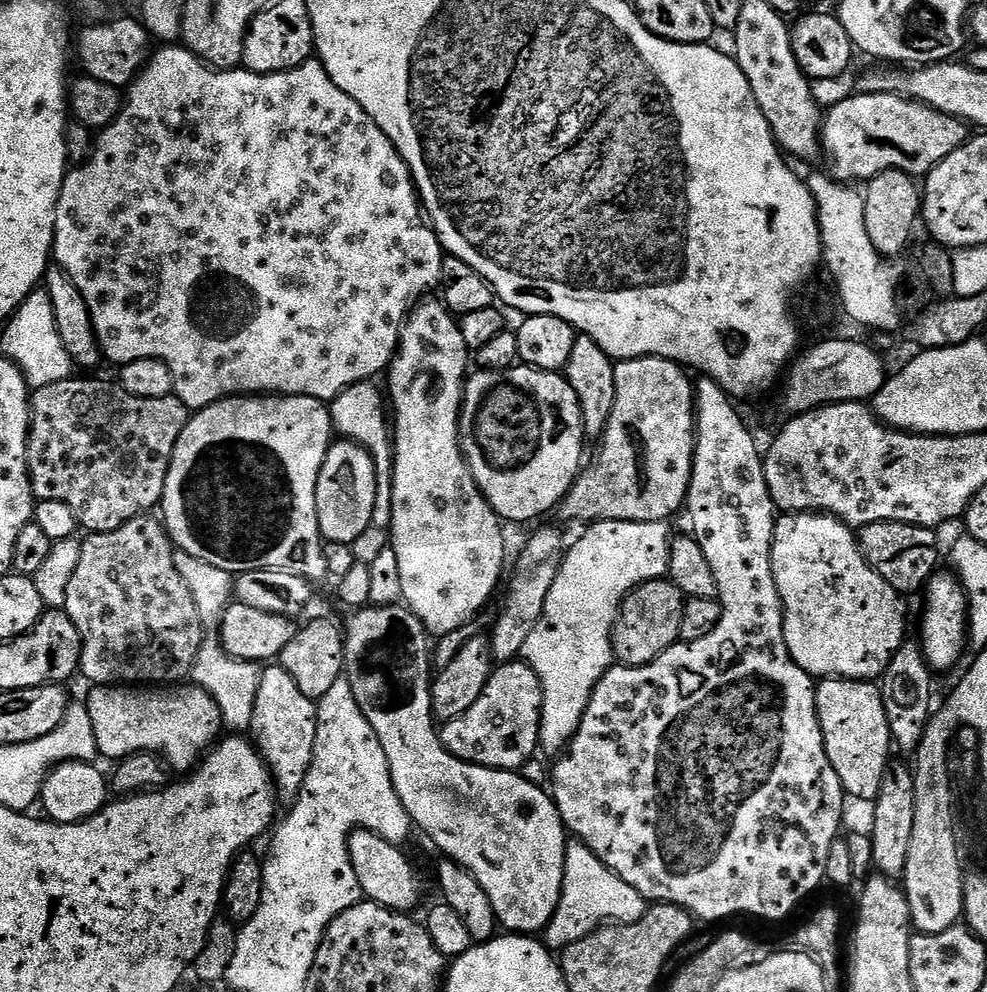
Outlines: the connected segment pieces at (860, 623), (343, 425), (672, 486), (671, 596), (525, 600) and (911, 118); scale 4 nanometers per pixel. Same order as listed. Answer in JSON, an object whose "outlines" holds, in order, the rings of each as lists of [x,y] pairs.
{"outlines":[[[[823,512],[781,515],[772,535],[772,573],[784,607],[784,637],[797,666],[813,678],[875,681],[906,642],[901,593],[895,592],[860,553],[858,536],[848,525]]],[[[365,382],[355,384],[342,394],[338,394],[330,402],[333,429],[343,439],[352,440],[364,447],[372,460],[376,463],[376,501],[374,502],[374,514],[372,526],[391,529],[392,526],[392,462],[394,459],[394,432],[390,427],[390,416],[384,413],[386,410],[386,396],[383,391],[375,388],[375,383]]],[[[643,356],[637,360],[621,360],[616,364],[616,397],[614,398],[614,414],[610,414],[608,419],[608,426],[604,431],[602,439],[599,441],[598,447],[600,447],[600,453],[596,456],[596,461],[592,465],[585,467],[581,471],[580,475],[577,476],[575,484],[572,485],[570,491],[568,491],[567,496],[560,501],[558,505],[558,513],[564,520],[584,520],[583,522],[595,522],[597,520],[625,520],[626,522],[658,522],[659,520],[668,522],[671,521],[671,516],[675,514],[676,511],[683,509],[685,507],[686,501],[688,499],[688,487],[690,486],[690,478],[692,477],[692,463],[694,462],[694,454],[696,453],[696,397],[694,395],[694,384],[690,379],[688,381],[689,373],[685,371],[681,365],[674,363],[672,360],[667,360],[661,356]]],[[[667,578],[636,585],[622,601],[621,610],[616,615],[616,626],[612,629],[613,657],[621,665],[629,668],[641,668],[657,660],[666,650],[670,650],[680,640],[685,599],[685,596],[678,590],[678,586],[674,586],[672,581]]],[[[540,528],[525,542],[516,560],[516,573],[508,584],[504,605],[496,616],[496,625],[490,631],[492,655],[497,661],[511,662],[523,653],[526,638],[530,638],[534,626],[538,626],[538,618],[542,618],[546,594],[550,594],[550,586],[554,586],[565,551],[566,540],[564,544],[564,536],[556,528]]],[[[860,92],[827,109],[822,120],[822,152],[828,156],[832,179],[867,182],[886,170],[902,170],[913,178],[923,178],[942,158],[954,154],[970,139],[965,121],[942,114],[928,104],[909,100],[894,92]]]]}

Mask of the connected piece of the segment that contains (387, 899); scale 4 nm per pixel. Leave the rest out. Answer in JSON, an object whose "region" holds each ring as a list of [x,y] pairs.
{"region":[[[365,828],[351,832],[348,836],[348,853],[354,874],[358,874],[358,886],[365,901],[395,912],[408,914],[413,911],[411,908],[420,900],[420,880],[411,862],[404,857],[404,850]]]}

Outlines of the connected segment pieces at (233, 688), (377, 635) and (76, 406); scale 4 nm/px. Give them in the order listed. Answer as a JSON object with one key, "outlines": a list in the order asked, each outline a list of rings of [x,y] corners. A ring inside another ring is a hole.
{"outlines":[[[[205,635],[200,643],[198,658],[190,673],[191,683],[206,690],[220,711],[220,719],[225,729],[236,734],[244,734],[251,729],[254,718],[254,698],[258,698],[258,684],[262,668],[255,660],[239,660],[226,651],[220,643],[219,635]]],[[[399,603],[382,605],[380,607],[369,607],[367,610],[357,611],[348,620],[348,628],[344,632],[344,663],[346,665],[346,675],[353,687],[354,697],[357,698],[358,706],[361,707],[362,714],[366,716],[367,722],[374,728],[378,736],[378,742],[382,742],[382,750],[386,750],[386,762],[390,766],[390,774],[394,782],[394,790],[406,806],[408,817],[412,819],[413,825],[420,828],[444,851],[443,855],[452,860],[455,864],[461,864],[467,872],[474,874],[478,886],[486,890],[486,898],[494,906],[499,927],[512,934],[540,934],[547,928],[550,918],[558,910],[558,902],[562,894],[562,878],[564,877],[564,849],[566,847],[566,829],[560,811],[556,808],[556,801],[543,787],[531,785],[521,773],[516,770],[505,770],[502,768],[484,768],[480,764],[467,764],[464,760],[459,760],[454,754],[450,754],[444,749],[444,744],[440,741],[437,721],[432,714],[432,680],[430,672],[428,676],[428,656],[430,660],[430,633],[424,629],[424,623],[417,618],[407,607]]],[[[69,378],[62,382],[54,382],[50,386],[42,386],[31,393],[32,401],[32,429],[28,431],[28,474],[32,478],[32,492],[37,501],[53,500],[54,502],[66,502],[70,510],[74,510],[77,525],[85,528],[85,533],[109,532],[118,530],[126,522],[143,516],[153,511],[152,507],[159,505],[164,499],[164,487],[166,486],[166,474],[170,470],[170,462],[174,454],[174,446],[187,426],[190,419],[190,409],[185,406],[180,397],[173,394],[166,398],[138,398],[130,394],[119,383],[108,380],[76,380]]]]}

